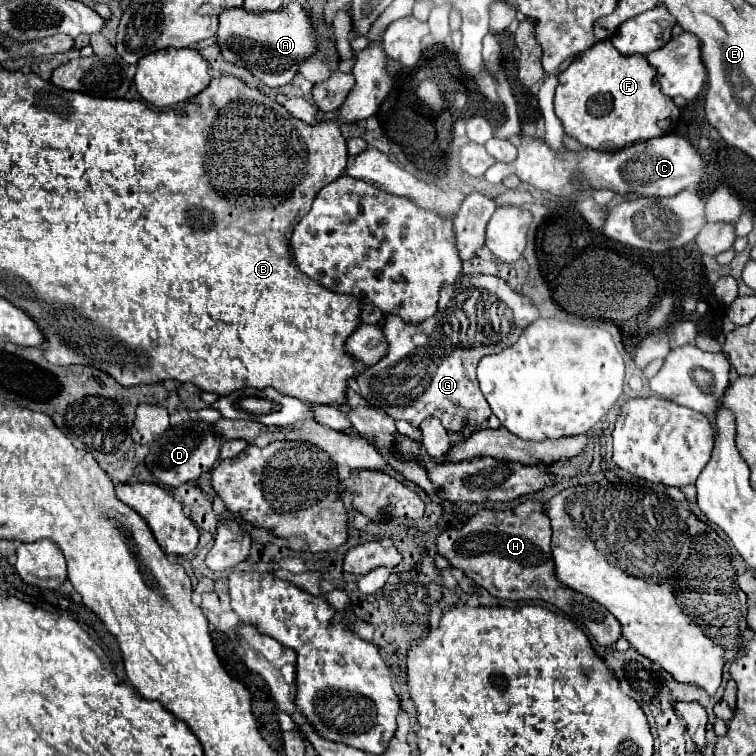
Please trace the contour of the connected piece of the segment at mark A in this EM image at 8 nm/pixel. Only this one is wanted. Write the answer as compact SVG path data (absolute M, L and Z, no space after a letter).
M291 3L287 9L279 11L247 11L245 7L223 9L215 41L225 61L245 67L269 87L281 87L293 79L299 63L315 51L317 35L311 29L309 13L303 11L301 5Z

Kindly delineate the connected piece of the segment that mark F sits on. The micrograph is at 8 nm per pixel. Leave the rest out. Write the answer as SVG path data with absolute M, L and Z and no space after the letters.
M609 39L597 41L591 49L581 53L561 75L555 91L555 115L561 119L563 129L569 137L577 139L587 149L597 151L619 151L637 141L661 137L665 129L661 121L677 115L675 103L661 93L661 85L655 81L657 71L647 63L643 55L619 55Z

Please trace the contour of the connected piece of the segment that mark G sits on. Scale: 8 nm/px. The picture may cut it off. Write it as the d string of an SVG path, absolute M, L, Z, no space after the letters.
M461 275L455 285L443 285L443 293L439 297L439 313L431 319L427 319L423 325L415 325L415 329L407 329L399 317L387 317L383 335L387 341L389 351L385 357L367 367L363 373L359 373L357 385L359 395L377 409L383 409L393 419L405 419L413 427L419 427L419 423L433 415L441 419L443 427L447 431L465 431L469 427L481 427L489 415L491 409L479 389L475 369L477 363L491 353L501 353L505 347L509 347L513 341L519 339L519 333L539 319L537 307L523 295L509 289L509 285L493 275Z

